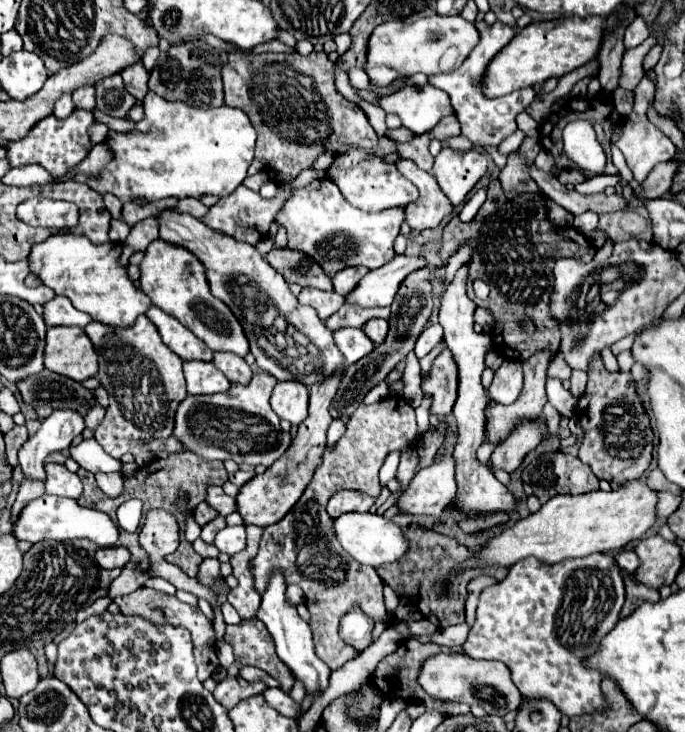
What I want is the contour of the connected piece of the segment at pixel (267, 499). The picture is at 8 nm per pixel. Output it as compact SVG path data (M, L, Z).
M342 371L332 373L328 381L320 381L320 385L310 387L310 415L306 421L300 423L298 433L292 445L288 447L288 451L270 469L266 469L266 473L256 475L252 481L242 485L240 495L238 495L238 511L244 517L246 525L268 527L280 521L288 513L288 509L292 509L292 505L302 497L304 489L310 485L312 473L316 471L316 465L320 465L320 457L326 447L326 429L332 421L328 407L338 391L340 377L342 377Z

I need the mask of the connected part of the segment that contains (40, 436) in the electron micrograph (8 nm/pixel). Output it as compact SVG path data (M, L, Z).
M58 409L46 417L40 429L22 445L18 459L24 477L42 479L46 457L70 447L72 439L84 431L84 417L74 409Z

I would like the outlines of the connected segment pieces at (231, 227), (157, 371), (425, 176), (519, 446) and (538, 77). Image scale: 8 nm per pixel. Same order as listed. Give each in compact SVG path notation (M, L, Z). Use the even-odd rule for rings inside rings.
M240 185L232 195L220 199L214 207L210 207L208 213L200 221L204 225L208 225L210 229L214 229L214 231L220 231L224 235L234 237L236 241L244 241L244 243L250 243L250 245L258 245L268 235L270 225L272 225L276 213L284 205L284 197L286 197L286 193L280 193L274 199L264 199L260 193L254 193L248 187Z
M144 315L128 329L114 329L92 321L84 331L92 339L100 357L98 379L110 397L106 417L96 427L96 441L114 459L120 459L124 453L132 453L138 465L146 465L152 461L152 453L144 449L144 441L166 439L172 435L176 405L180 405L188 395L182 359L162 343L156 325L152 325ZM116 371L122 371L122 381Z
M400 159L396 167L420 191L420 197L406 205L406 223L416 231L438 227L442 219L454 211L454 207L438 187L436 179L430 173L418 169L410 159Z
M542 417L536 421L522 421L520 425L516 425L516 429L512 429L508 439L504 439L502 443L496 445L492 459L490 459L492 465L512 473L516 467L520 467L524 455L528 451L532 451L532 447L540 445L540 441L546 433L548 433L548 429L546 429Z
M566 17L556 21L540 21L530 23L524 27L514 39L490 61L484 73L484 95L486 97L500 97L508 95L516 89L534 87L536 83L544 83L552 77L562 77L584 63L592 61L602 43L604 35L604 21L600 17Z

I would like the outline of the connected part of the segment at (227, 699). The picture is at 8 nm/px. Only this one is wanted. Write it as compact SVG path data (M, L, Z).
M226 675L226 679L222 679L218 683L218 687L214 689L214 697L218 703L222 703L226 709L232 709L236 703L252 697L252 695L260 695L264 693L264 689L268 689L266 683L262 681L256 681L256 683L248 683L246 687L240 687L238 683L238 677L230 677Z

